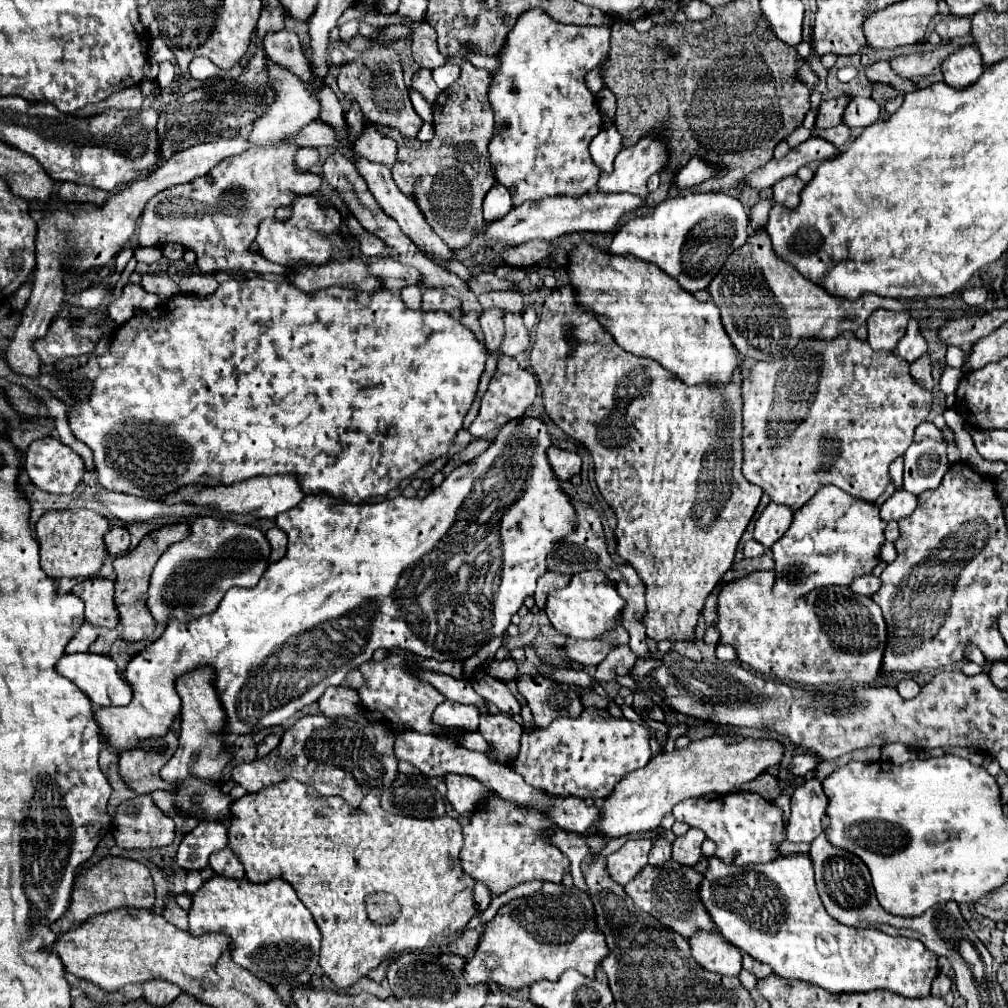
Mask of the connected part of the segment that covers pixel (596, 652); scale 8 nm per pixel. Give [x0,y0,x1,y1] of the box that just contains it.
[566,640,614,666]

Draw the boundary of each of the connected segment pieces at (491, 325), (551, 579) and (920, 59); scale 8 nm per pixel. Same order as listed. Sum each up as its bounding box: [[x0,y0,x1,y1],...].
[[480,308,504,354],[534,572,570,610],[890,36,974,80]]

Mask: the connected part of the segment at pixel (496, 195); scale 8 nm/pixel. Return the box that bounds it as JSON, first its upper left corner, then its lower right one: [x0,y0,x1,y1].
[482,182,512,222]

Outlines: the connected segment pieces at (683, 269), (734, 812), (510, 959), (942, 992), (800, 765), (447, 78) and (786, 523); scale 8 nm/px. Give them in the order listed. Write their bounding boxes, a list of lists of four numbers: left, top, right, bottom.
[[610,192,748,292],[672,792,786,862],[464,882,608,990],[930,972,952,996],[792,754,818,776],[437,61,460,91],[754,502,794,548]]

